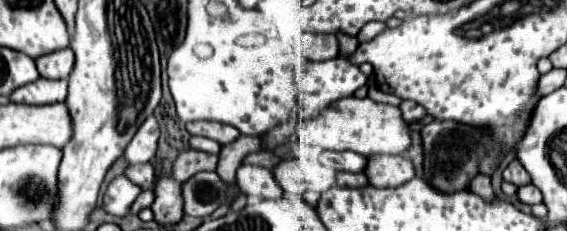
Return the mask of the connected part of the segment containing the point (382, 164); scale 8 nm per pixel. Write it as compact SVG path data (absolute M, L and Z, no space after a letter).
M374 155L368 159L366 175L374 187L400 187L416 177L416 169L406 155Z

